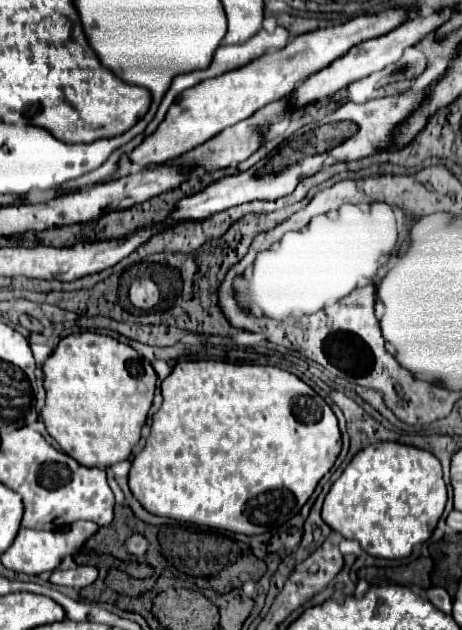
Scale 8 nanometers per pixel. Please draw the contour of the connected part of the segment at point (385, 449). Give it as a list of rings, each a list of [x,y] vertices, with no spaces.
[[[380,441],[360,449],[334,481],[324,499],[322,519],[342,537],[358,541],[368,555],[402,559],[430,539],[444,513],[444,505],[446,485],[440,461],[424,449]]]

